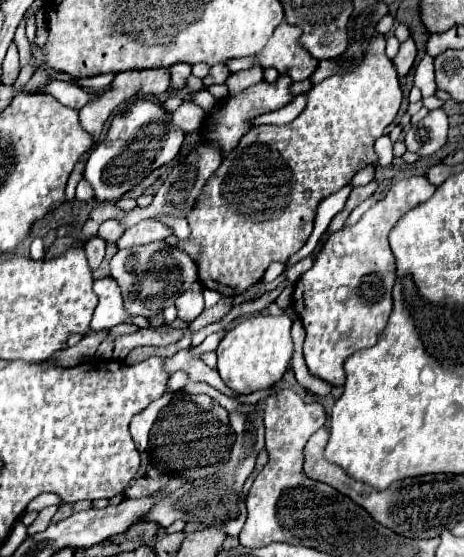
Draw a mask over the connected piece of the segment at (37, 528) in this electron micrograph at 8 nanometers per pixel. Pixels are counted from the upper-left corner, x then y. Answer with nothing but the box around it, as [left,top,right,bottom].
[27,505,59,535]

